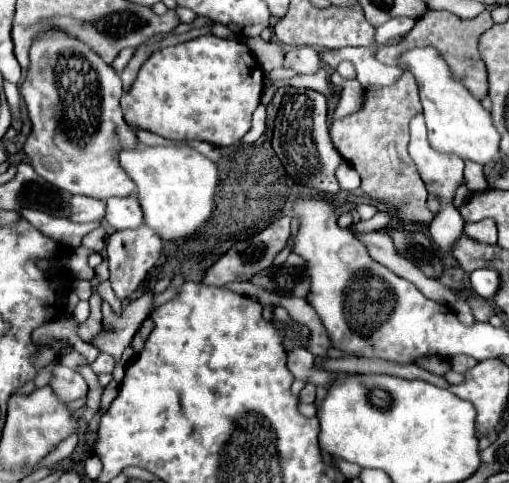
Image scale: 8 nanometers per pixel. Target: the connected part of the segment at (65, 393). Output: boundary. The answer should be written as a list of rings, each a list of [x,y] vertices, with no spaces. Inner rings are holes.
[[[58,364],[54,368],[54,376],[50,380],[50,386],[56,390],[56,394],[64,402],[78,400],[78,398],[86,396],[86,392],[88,392],[88,386],[86,386],[84,378],[76,370],[70,370],[70,368],[62,366],[62,364]]]

